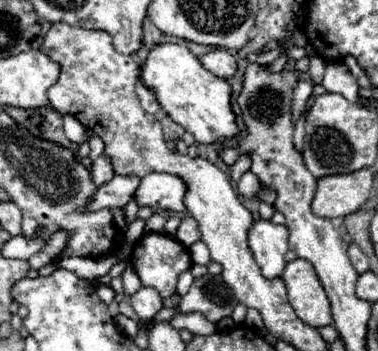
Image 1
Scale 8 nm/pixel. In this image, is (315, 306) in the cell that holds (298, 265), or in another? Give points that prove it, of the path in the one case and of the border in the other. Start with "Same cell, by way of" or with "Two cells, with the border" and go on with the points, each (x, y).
Same cell, by way of (305, 272)

